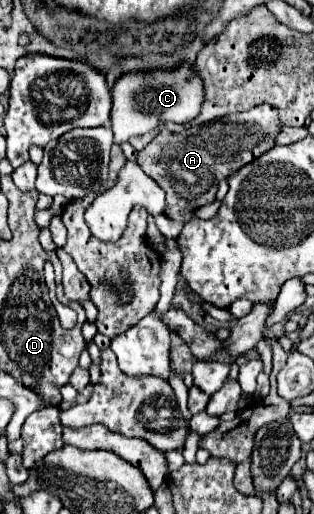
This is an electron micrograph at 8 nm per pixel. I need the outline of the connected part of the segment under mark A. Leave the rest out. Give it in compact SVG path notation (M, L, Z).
M258 106L248 112L228 114L214 122L188 128L180 134L166 130L166 136L158 134L144 150L136 154L136 162L166 192L164 214L172 220L188 222L194 218L194 208L214 202L220 180L268 152L276 144L276 136L280 132L282 122L278 118L278 110L274 106Z

